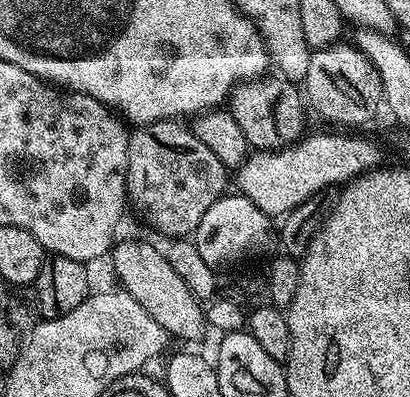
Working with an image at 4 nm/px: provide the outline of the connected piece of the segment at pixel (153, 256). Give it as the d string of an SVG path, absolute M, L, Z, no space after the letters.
M122 239L110 252L112 267L120 282L117 284L130 293L130 297L134 297L134 301L138 301L138 305L142 305L142 309L146 309L146 313L150 313L150 317L154 317L154 321L158 321L158 325L162 325L162 329L166 329L175 340L202 338L206 332L205 308L201 300L196 299L190 289L186 289L182 277L174 273L167 254L144 239Z

